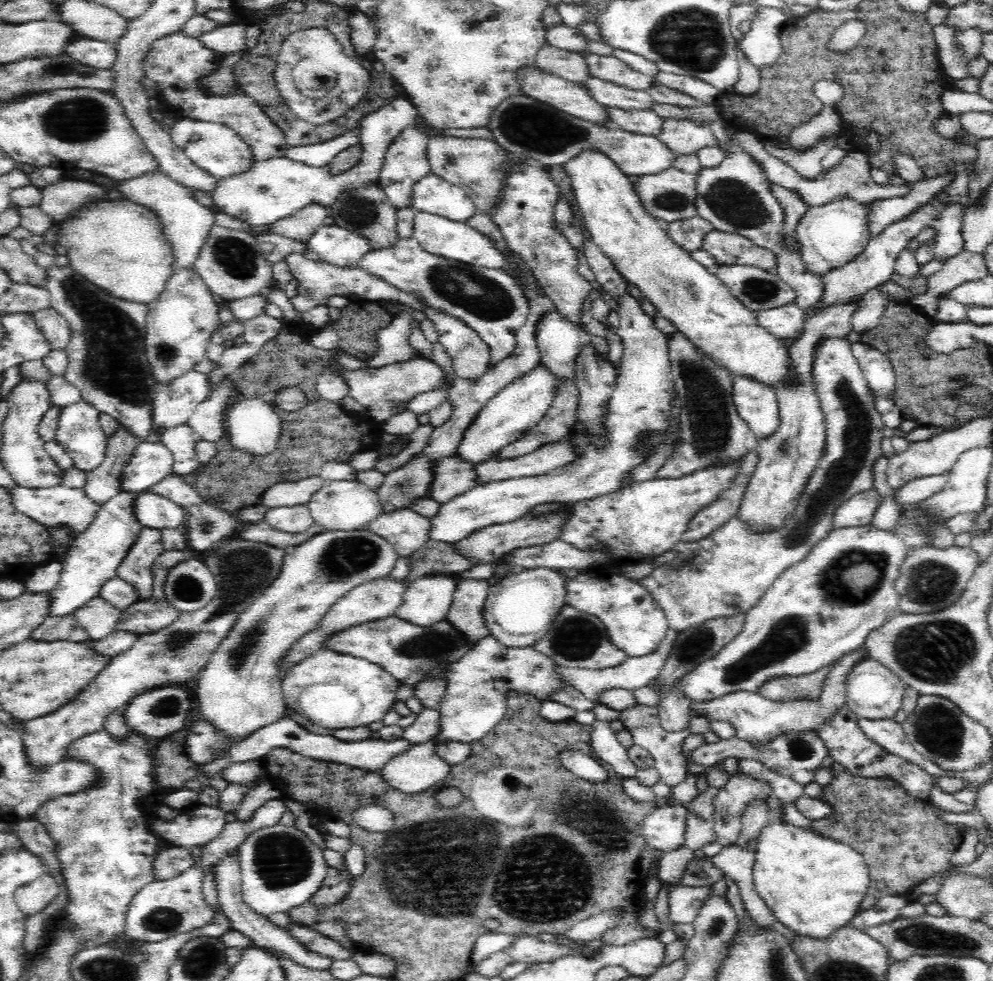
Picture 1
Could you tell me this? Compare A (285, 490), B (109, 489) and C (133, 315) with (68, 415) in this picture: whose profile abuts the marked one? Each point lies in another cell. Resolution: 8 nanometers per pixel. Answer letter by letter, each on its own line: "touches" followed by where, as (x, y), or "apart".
A: apart
B: touches (104, 456)
C: touches (91, 405)

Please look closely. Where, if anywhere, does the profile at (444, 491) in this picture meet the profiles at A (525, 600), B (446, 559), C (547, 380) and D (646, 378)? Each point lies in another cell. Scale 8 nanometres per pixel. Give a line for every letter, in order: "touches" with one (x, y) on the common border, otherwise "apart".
A: apart
B: apart
C: touches (464, 460)
D: touches (459, 493)

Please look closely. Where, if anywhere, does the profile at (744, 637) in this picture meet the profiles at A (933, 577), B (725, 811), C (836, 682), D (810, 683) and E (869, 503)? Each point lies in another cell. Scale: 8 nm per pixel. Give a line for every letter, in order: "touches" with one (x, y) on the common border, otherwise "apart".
A: touches (898, 574)
B: apart
C: touches (724, 696)
D: touches (793, 677)
E: touches (852, 526)

